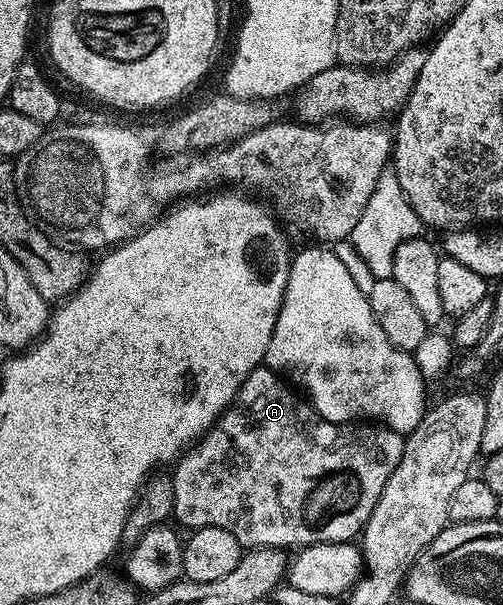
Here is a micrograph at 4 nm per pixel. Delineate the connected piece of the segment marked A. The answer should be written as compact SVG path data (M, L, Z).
M263 365L258 367L240 385L233 403L227 407L223 415L219 415L213 427L193 444L173 464L172 474L174 477L174 514L175 520L186 526L186 529L197 529L200 527L215 527L224 529L236 537L236 541L243 548L253 549L255 547L280 547L283 549L301 549L311 547L314 543L348 543L357 540L361 536L363 527L366 526L368 517L396 465L400 465L400 457L404 453L404 439L399 432L393 431L391 427L381 425L355 425L354 423L333 423L310 406L309 402L287 380L281 375Z

